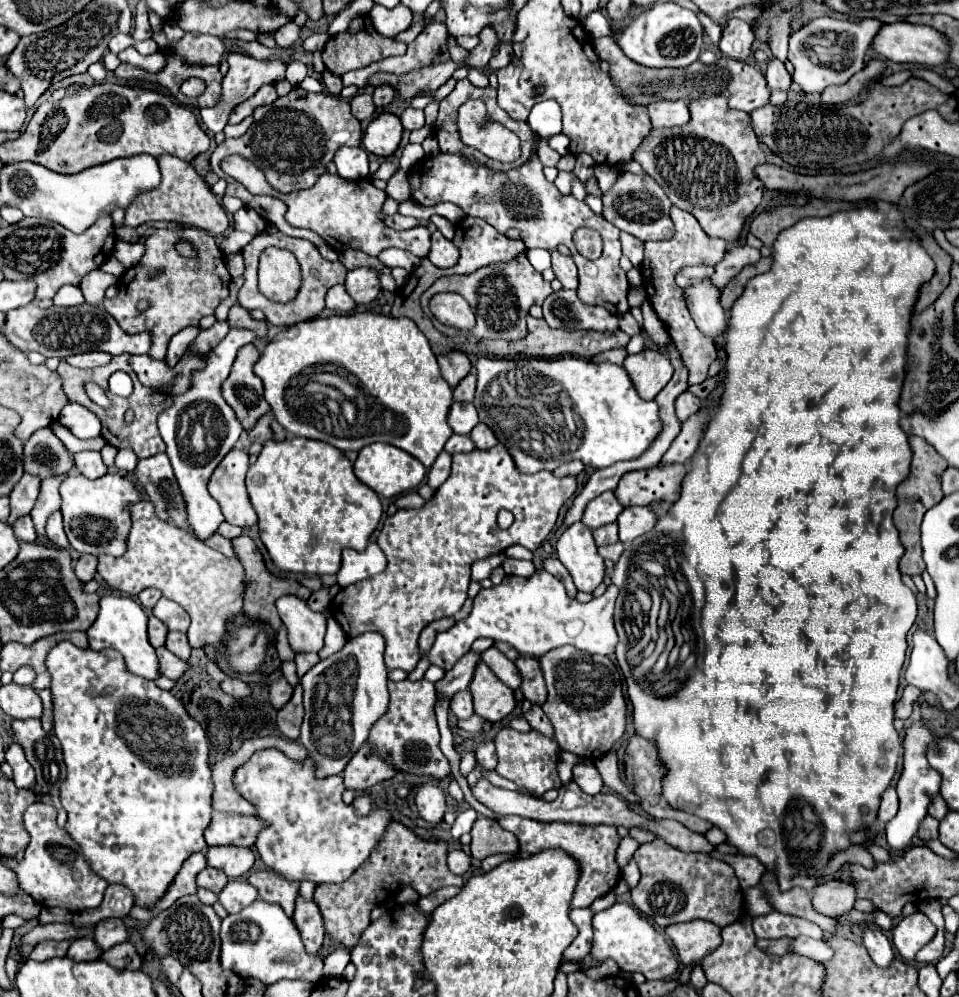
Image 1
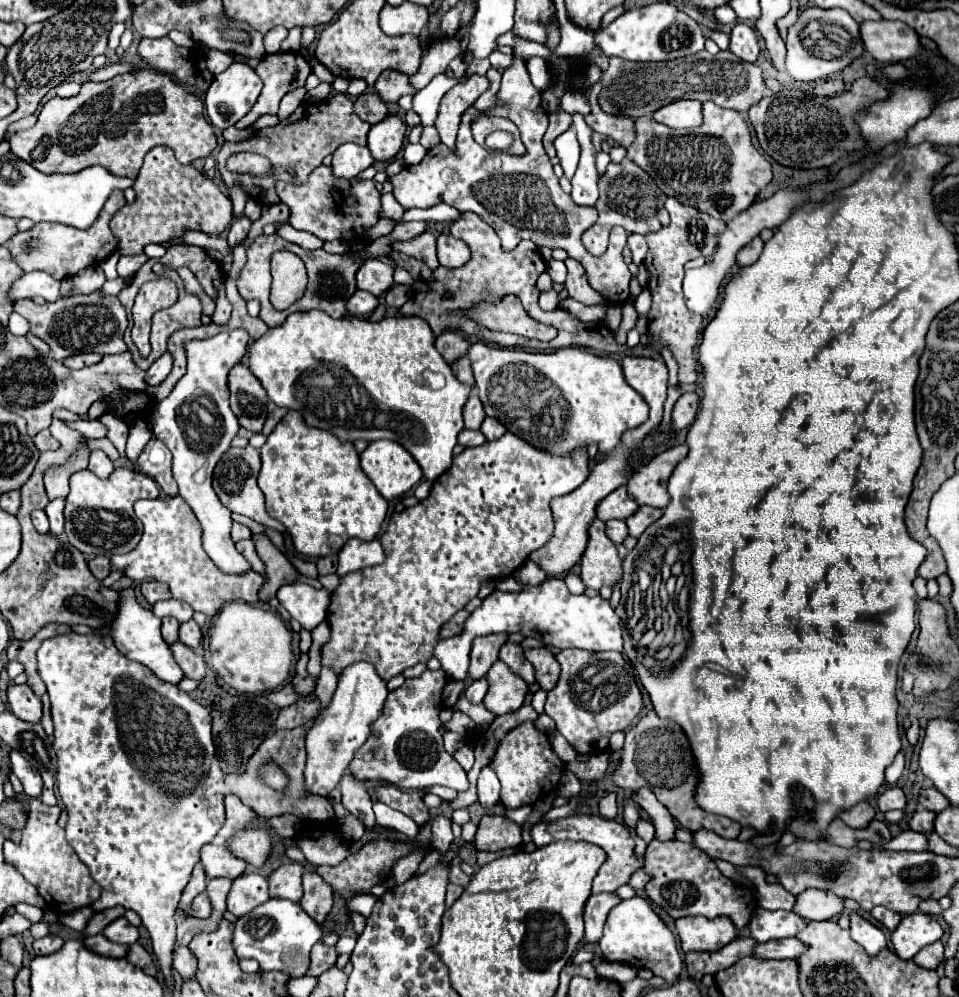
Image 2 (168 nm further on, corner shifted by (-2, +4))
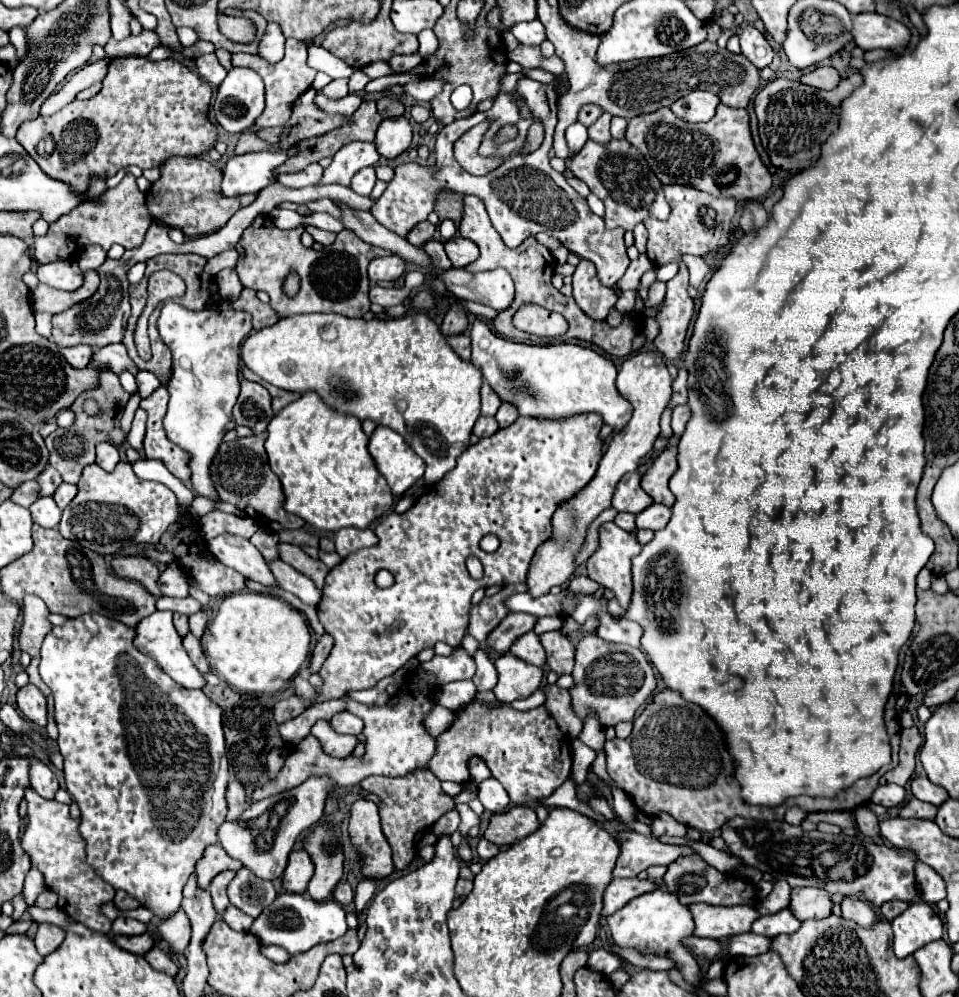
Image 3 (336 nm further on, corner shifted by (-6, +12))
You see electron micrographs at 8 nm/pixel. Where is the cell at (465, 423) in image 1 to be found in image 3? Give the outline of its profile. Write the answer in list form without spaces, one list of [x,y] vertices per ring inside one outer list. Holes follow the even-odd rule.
[[[484,381],[482,385],[482,415],[496,415],[498,407],[502,405],[502,399],[492,391],[492,387]]]

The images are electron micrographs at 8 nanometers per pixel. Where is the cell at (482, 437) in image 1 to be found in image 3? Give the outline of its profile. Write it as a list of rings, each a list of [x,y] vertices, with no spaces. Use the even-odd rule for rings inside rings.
[[[502,403],[502,407],[496,413],[496,419],[498,419],[500,427],[508,427],[518,419],[518,409],[514,409],[512,403]]]

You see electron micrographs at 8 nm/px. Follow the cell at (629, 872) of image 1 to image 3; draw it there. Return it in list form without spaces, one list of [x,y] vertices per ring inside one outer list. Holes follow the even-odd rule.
[[[612,789],[612,799],[614,799],[614,811],[616,811],[616,815],[620,819],[624,819],[624,821],[634,821],[636,807],[628,799],[628,795],[622,789]]]

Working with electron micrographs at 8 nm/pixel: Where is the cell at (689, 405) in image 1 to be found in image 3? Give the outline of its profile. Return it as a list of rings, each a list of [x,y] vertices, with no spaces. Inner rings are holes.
[[[678,405],[672,409],[672,431],[676,437],[680,437],[684,433],[688,419],[690,419],[690,407],[688,405]]]

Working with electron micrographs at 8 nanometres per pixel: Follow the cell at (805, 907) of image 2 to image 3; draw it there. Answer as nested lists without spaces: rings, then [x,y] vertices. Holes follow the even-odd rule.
[[[814,887],[792,889],[790,911],[800,921],[822,919],[832,913],[832,901],[830,901],[830,895],[822,889],[814,889]]]

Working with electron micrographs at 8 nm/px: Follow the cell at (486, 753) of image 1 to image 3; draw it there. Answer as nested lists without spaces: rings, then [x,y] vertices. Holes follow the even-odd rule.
[[[486,779],[478,785],[478,799],[490,813],[502,813],[510,805],[510,797],[496,779]]]

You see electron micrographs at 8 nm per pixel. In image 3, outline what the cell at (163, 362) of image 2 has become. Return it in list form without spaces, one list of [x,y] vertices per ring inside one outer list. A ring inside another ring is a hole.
[[[138,371],[136,383],[138,383],[138,395],[140,395],[140,399],[152,395],[152,391],[156,391],[160,387],[160,379],[154,373],[150,373],[150,371]]]

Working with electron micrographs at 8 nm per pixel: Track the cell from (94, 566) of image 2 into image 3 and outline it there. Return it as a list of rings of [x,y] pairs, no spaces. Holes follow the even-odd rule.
[[[132,555],[132,557],[116,557],[112,559],[112,571],[124,579],[132,579],[142,583],[148,593],[154,597],[162,597],[162,591],[158,587],[160,567],[156,561],[144,557],[144,555]]]

